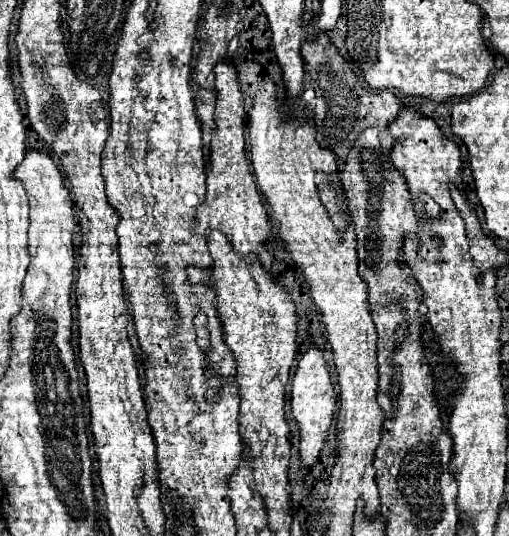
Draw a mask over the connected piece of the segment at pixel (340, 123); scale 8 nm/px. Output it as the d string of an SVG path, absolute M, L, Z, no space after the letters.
M338 25L334 31L318 35L316 41L306 41L302 47L304 59L308 63L310 85L316 91L314 119L316 119L316 129L318 129L318 141L322 147L332 149L336 157L344 161L358 133L368 127L376 127L380 131L382 149L388 155L394 143L394 137L388 133L388 123L396 119L402 103L396 95L392 95L392 91L386 91L386 89L372 91L368 83L360 77L358 69L350 61L344 59L346 55L346 49L344 49L346 33L344 31L346 27Z

